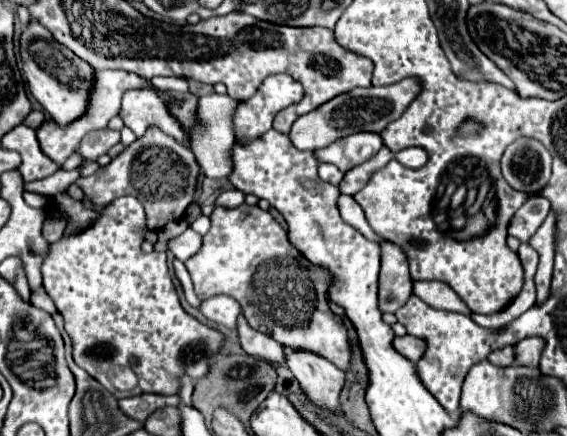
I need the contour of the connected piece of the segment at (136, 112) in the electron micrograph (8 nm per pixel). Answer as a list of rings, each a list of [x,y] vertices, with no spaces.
[[[152,89],[126,93],[122,99],[120,117],[136,137],[142,137],[150,127],[158,127],[166,135],[172,135],[176,141],[182,141],[182,145],[190,145],[178,121],[174,121],[174,117],[166,113],[166,107],[162,105],[162,101],[158,101],[158,95]]]

